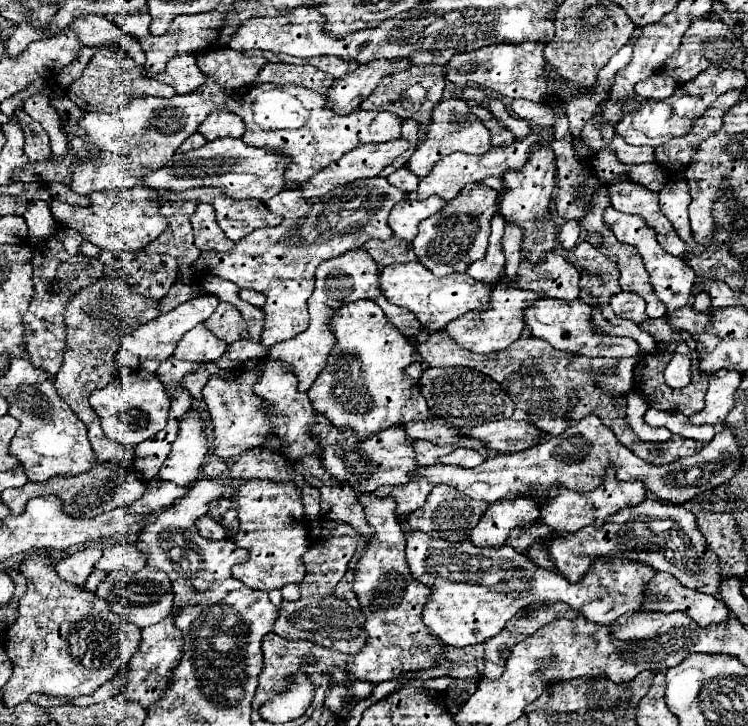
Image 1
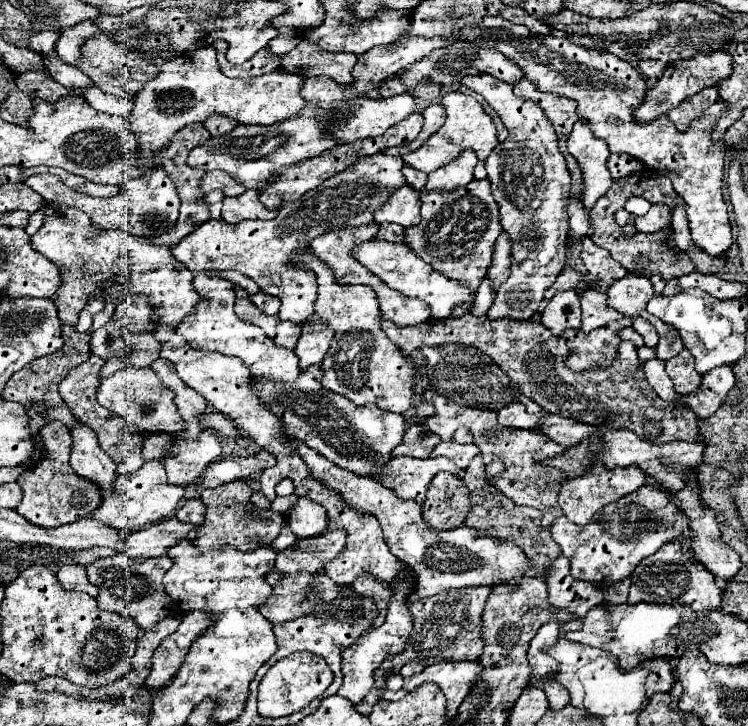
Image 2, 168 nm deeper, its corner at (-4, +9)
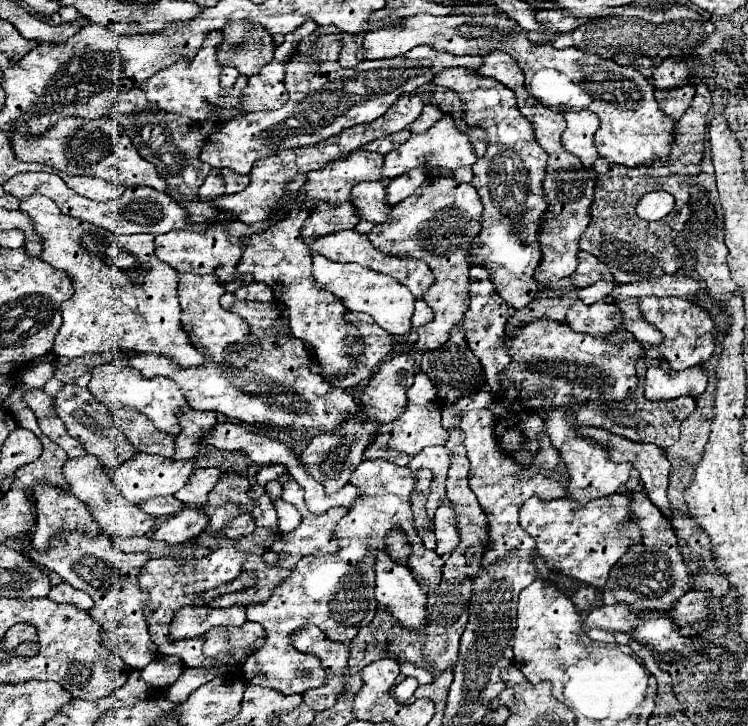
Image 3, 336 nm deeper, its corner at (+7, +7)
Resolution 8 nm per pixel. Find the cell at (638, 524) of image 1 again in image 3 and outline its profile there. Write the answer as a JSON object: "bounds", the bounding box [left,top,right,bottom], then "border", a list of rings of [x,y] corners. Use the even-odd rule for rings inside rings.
{"bounds":[520,493,640,587],"border":[[[614,493],[610,497],[594,499],[584,507],[570,497],[552,501],[532,497],[520,507],[520,523],[522,529],[534,537],[538,553],[550,571],[592,587],[604,587],[612,565],[632,543],[640,541],[640,531],[628,517],[628,505],[628,493]]]}

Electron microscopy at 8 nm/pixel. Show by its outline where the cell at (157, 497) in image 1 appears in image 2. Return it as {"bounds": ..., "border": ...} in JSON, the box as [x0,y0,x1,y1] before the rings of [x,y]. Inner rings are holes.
{"bounds":[165,429,221,485],"border":[[[205,429],[199,441],[183,441],[181,437],[175,439],[173,449],[165,457],[165,471],[167,483],[171,485],[191,485],[195,483],[201,473],[221,455],[221,441]]]}

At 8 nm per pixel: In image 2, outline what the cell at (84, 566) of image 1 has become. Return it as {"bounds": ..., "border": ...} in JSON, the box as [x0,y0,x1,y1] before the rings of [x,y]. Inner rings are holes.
{"bounds":[57,563,97,597],"border":[[[65,563],[59,567],[57,571],[57,577],[59,577],[59,583],[65,587],[65,589],[71,589],[71,591],[85,591],[89,593],[91,597],[97,597],[97,587],[91,585],[91,581],[87,579],[87,571],[83,565],[77,565],[77,563]]]}

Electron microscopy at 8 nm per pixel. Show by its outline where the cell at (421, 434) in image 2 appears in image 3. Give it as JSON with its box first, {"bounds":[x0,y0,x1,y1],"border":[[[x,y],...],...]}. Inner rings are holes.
{"bounds":[364,433,412,465],"border":[[[380,433],[376,437],[376,441],[374,441],[376,445],[372,445],[372,447],[368,447],[364,451],[364,459],[386,459],[386,461],[396,463],[396,465],[408,465],[412,457],[406,455],[406,453],[400,453],[400,451],[390,449],[388,447],[388,439],[390,439],[388,433]]]}

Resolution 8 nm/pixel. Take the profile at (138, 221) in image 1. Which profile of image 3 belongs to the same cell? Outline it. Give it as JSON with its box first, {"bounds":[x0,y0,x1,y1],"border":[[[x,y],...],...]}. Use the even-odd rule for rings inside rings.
{"bounds":[2,173,192,235],"border":[[[20,173],[8,179],[2,187],[6,193],[18,199],[28,197],[28,195],[46,195],[58,205],[58,209],[64,215],[104,227],[116,235],[132,235],[132,233],[162,235],[172,229],[188,229],[192,225],[192,221],[188,219],[188,211],[184,211],[178,201],[174,201],[170,195],[160,193],[152,187],[126,187],[124,195],[106,203],[90,201],[90,199],[84,199],[82,195],[76,195],[56,173]]]}

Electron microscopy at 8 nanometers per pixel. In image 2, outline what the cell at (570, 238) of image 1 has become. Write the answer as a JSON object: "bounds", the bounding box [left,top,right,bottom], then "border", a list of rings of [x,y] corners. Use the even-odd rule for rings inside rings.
{"bounds":[567,121,613,211],"border":[[[577,121],[567,139],[567,151],[577,159],[583,173],[583,191],[581,201],[587,211],[591,211],[599,197],[607,193],[613,179],[607,171],[607,157],[611,155],[605,141],[599,141],[591,135],[585,121]]]}

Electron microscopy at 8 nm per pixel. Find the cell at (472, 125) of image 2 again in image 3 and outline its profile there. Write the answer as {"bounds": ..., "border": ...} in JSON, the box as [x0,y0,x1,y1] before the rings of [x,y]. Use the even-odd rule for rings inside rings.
{"bounds":[382,115,478,179],"border":[[[444,115],[428,133],[412,135],[412,139],[408,139],[396,151],[386,155],[384,167],[382,167],[382,179],[400,177],[400,175],[408,173],[414,167],[420,167],[420,169],[430,169],[430,167],[456,169],[456,167],[462,167],[462,165],[474,165],[476,159],[478,157],[474,155],[474,149],[472,149],[470,141],[468,141],[468,135],[460,133],[454,127],[454,119],[450,115]]]}

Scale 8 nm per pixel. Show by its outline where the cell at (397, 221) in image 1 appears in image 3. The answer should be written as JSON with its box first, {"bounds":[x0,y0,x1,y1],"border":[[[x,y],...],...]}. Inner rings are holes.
{"bounds":[352,181,392,223],"border":[[[362,181],[352,187],[352,205],[366,221],[384,223],[392,211],[392,207],[384,203],[384,195],[386,187],[382,181]]]}

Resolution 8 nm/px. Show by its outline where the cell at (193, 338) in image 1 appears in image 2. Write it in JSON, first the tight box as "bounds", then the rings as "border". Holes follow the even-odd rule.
{"bounds":[177,273,299,383],"border":[[[199,273],[193,277],[193,287],[199,293],[199,303],[177,325],[177,333],[181,337],[185,337],[185,341],[189,345],[193,345],[195,349],[203,349],[203,351],[219,351],[223,355],[239,357],[249,367],[249,371],[253,373],[253,377],[257,381],[291,383],[299,377],[299,357],[293,351],[277,347],[269,337],[265,337],[265,333],[261,329],[241,321],[235,315],[235,311],[233,311],[233,303],[235,303],[233,283],[219,279],[217,275]]]}

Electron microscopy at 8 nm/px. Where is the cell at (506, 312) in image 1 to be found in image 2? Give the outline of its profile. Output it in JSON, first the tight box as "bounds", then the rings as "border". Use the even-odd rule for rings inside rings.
{"bounds":[461,73,571,321],"border":[[[485,73],[463,77],[461,85],[485,97],[485,101],[501,117],[503,125],[509,131],[509,137],[487,157],[485,167],[491,181],[493,197],[501,211],[501,225],[513,241],[513,275],[497,289],[495,301],[487,311],[487,319],[525,321],[537,311],[545,291],[553,285],[565,265],[569,231],[565,207],[569,201],[571,177],[565,167],[565,157],[557,147],[557,133],[547,121],[545,113],[533,101],[515,97],[511,85],[495,81],[495,77]],[[525,259],[531,259],[531,263],[535,263],[535,269],[531,273],[519,267]]]}

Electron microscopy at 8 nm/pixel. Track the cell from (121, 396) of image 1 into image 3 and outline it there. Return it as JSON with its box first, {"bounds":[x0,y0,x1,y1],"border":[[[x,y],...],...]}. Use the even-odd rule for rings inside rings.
{"bounds":[88,361,184,435],"border":[[[116,361],[98,365],[92,369],[92,379],[88,383],[88,391],[94,395],[94,399],[108,409],[136,409],[142,411],[160,431],[168,431],[172,435],[180,433],[178,415],[176,411],[184,407],[184,395],[180,393],[178,385],[168,377],[152,377],[146,379],[140,371],[134,367],[124,367]]]}

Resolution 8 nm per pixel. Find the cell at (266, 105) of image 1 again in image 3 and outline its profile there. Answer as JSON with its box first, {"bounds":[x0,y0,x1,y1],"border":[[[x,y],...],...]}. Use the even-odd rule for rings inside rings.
{"bounds":[142,31,244,121],"border":[[[210,31],[192,61],[182,59],[182,61],[174,63],[172,67],[158,71],[156,75],[152,75],[148,79],[148,83],[142,85],[142,91],[160,109],[172,111],[178,115],[188,115],[194,121],[204,121],[204,117],[210,113],[220,115],[224,121],[234,119],[236,115],[242,115],[244,109],[240,107],[240,95],[228,95],[228,97],[218,95],[222,66],[218,65],[216,61],[216,47],[220,43],[222,43],[222,31]]]}

